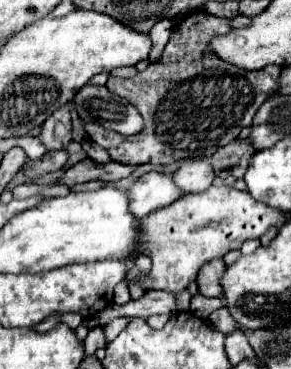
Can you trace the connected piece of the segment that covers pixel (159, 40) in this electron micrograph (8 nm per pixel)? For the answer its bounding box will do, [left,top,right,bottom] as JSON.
[149,19,173,63]

